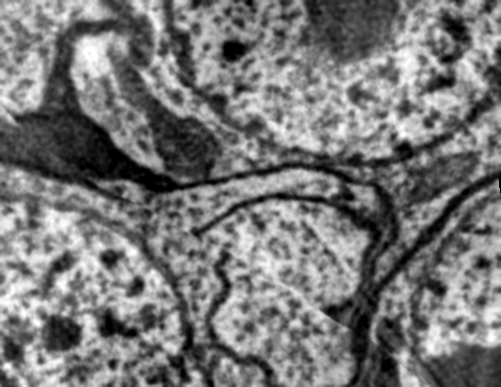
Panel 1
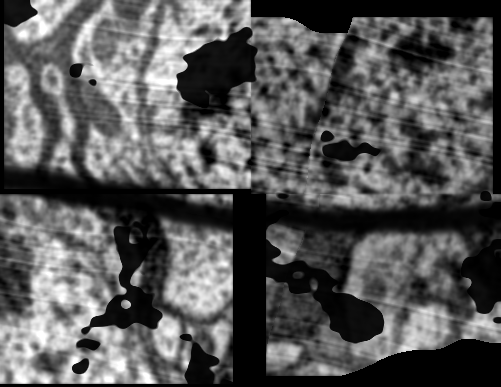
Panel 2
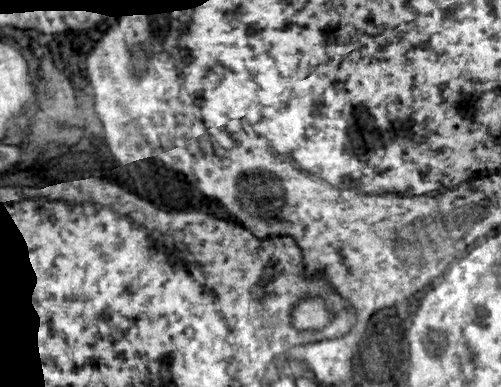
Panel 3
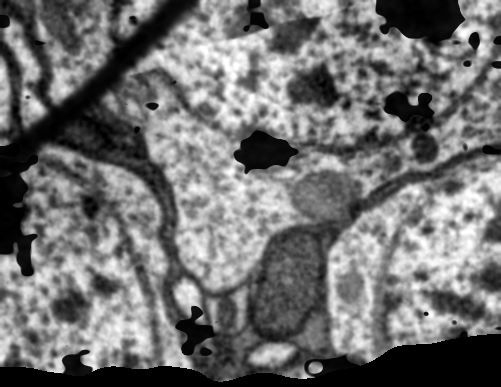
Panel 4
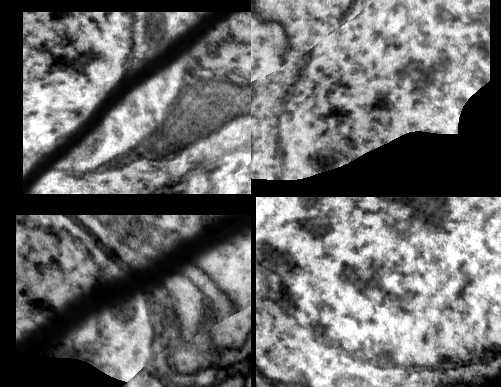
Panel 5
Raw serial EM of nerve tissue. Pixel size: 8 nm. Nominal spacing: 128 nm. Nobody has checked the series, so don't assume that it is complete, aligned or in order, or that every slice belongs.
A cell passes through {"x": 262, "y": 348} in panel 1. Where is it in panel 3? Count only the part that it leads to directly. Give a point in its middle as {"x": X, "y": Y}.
{"x": 310, "y": 313}

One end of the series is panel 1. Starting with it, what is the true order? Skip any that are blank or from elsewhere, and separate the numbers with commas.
1, 5, 3, 4, 2

